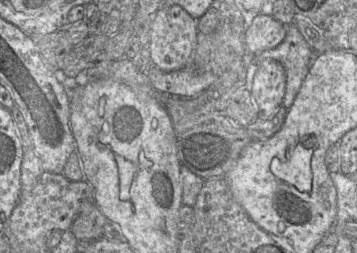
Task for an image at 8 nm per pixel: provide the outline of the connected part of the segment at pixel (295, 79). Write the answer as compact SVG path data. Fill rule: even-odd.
M291 24L287 26L287 34L285 39L277 47L264 50L256 55L253 55L253 61L257 61L257 64L259 64L259 62L264 59L274 59L283 65L286 72L286 90L282 105L289 109L293 104L302 83L309 72L315 55L316 53L306 42L297 26L295 24Z

